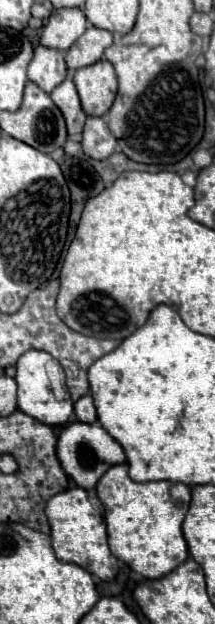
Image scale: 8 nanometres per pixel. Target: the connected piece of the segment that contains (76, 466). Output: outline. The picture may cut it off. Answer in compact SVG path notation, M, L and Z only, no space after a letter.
M69 423L63 427L59 441L57 441L57 457L61 459L61 465L65 473L83 489L95 489L99 479L105 475L105 471L113 465L125 463L123 447L97 423Z

